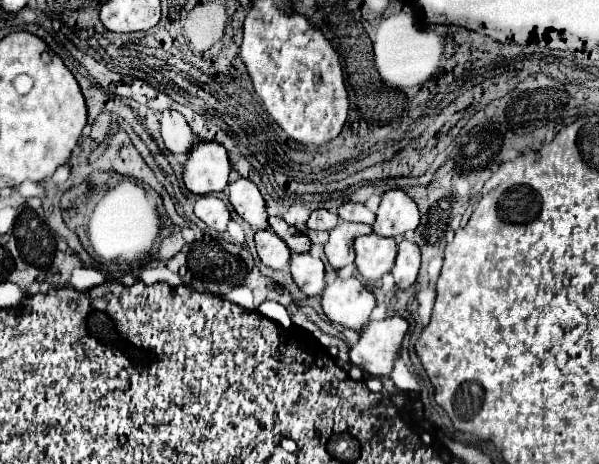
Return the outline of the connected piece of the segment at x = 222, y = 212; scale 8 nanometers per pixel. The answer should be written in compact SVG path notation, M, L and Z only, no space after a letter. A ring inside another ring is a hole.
M202 195L194 203L194 215L216 231L226 231L226 225L230 221L228 207L216 195Z

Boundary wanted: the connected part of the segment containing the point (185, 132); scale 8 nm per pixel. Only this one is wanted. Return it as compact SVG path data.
M162 111L160 113L160 133L162 133L166 149L172 155L186 157L186 153L192 149L194 133L178 111Z

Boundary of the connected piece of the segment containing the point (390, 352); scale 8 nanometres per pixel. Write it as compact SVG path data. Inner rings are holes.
M398 315L386 317L382 321L368 321L368 325L364 325L364 329L358 333L358 343L350 345L348 357L352 365L362 367L374 377L388 377L392 373L406 329L408 321Z

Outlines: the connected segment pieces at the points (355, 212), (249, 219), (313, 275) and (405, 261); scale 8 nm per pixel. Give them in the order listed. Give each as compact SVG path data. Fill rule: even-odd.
M346 203L346 205L340 205L338 207L338 217L342 221L354 221L354 223L366 223L366 225L372 225L376 215L372 211L366 209L366 205L362 203Z
M238 179L228 183L228 199L234 211L252 227L268 229L268 215L266 203L258 191L258 187L248 179Z
M296 253L290 257L290 273L294 283L306 295L320 295L324 289L324 263L310 253Z
M406 239L400 241L396 263L394 263L394 269L392 269L396 285L400 289L412 287L414 281L416 281L418 269L420 269L420 249L414 243L406 241Z

